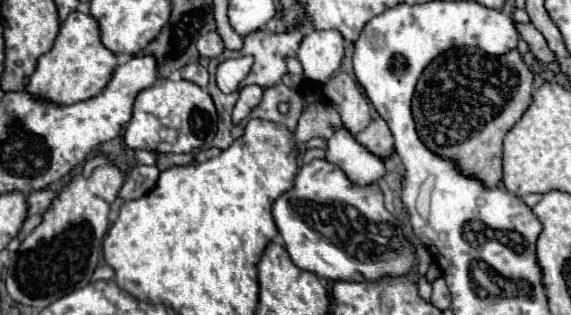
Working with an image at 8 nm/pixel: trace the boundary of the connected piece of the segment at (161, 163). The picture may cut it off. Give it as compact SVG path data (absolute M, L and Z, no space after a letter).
M159 154L157 158L157 168L167 170L171 166L183 166L187 164L187 154Z

